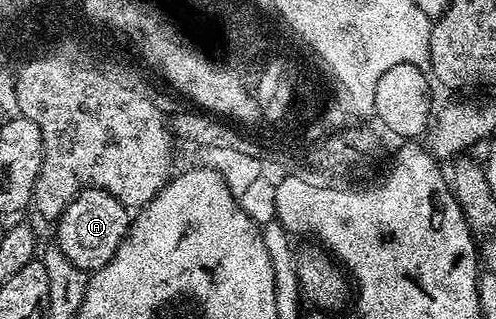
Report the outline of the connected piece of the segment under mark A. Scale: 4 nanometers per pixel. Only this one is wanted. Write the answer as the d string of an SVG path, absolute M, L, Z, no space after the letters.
M82 188L71 201L63 207L55 228L54 243L83 272L88 274L104 268L121 246L131 226L132 217L127 216L128 205L123 204L104 188Z

